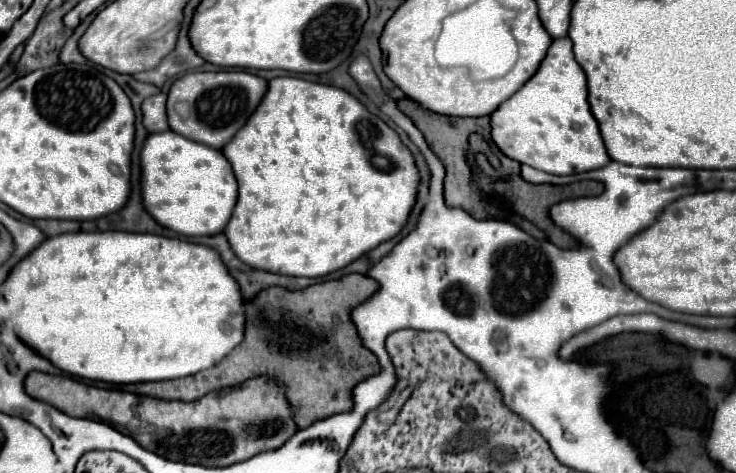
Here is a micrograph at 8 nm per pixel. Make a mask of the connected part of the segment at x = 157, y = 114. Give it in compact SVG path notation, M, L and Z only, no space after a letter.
M157 93L147 97L141 103L141 111L143 111L143 125L149 133L157 133L157 131L167 131L167 111L165 111L165 93Z

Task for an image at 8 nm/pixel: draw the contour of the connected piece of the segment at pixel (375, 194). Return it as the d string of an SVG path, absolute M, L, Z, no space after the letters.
M275 77L275 79L271 79L267 83L267 93L263 95L259 107L247 119L243 129L239 129L239 133L235 133L235 137L227 145L223 145L221 153L231 163L237 185L239 185L237 205L235 205L233 215L231 215L223 233L225 233L233 253L243 263L247 263L249 267L255 267L255 269L269 271L269 273L295 275L295 277L323 277L331 271L337 271L345 265L349 265L351 261L355 261L357 257L361 257L363 253L367 253L369 249L377 247L379 243L395 237L403 229L405 219L407 219L411 207L415 205L419 171L415 167L415 161L413 161L413 155L409 153L409 149L401 143L399 135L387 123L383 123L377 115L369 113L353 95L349 95L347 91L333 87L333 85L311 83L311 81L305 81L299 77Z

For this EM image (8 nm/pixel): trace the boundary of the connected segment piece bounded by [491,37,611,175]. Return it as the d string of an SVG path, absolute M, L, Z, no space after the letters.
M567 37L553 39L547 55L543 57L537 73L509 99L505 99L493 113L491 113L491 137L499 151L509 159L519 161L521 165L529 165L533 169L551 173L551 175L571 175L583 173L591 169L599 169L607 165L611 159L603 145L599 125L589 109L587 103L587 77L579 63L575 61L571 41Z

